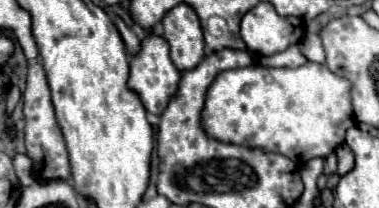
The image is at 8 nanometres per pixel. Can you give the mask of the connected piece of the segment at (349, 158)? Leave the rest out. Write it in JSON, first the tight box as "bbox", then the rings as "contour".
{"bbox":[337,145,355,176],"contour":[[[339,145],[339,147],[341,147],[341,149],[337,149],[337,173],[343,176],[355,167],[355,159],[353,159],[353,153],[351,153],[351,149],[349,149],[347,145]]]}

